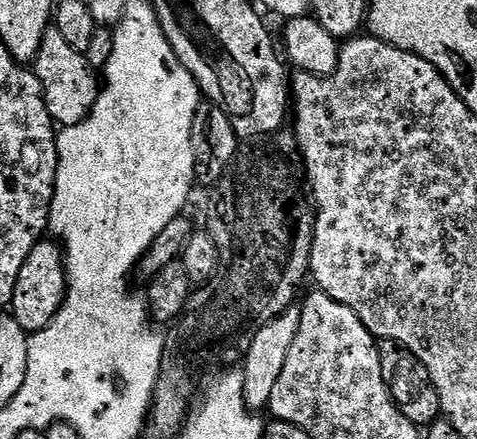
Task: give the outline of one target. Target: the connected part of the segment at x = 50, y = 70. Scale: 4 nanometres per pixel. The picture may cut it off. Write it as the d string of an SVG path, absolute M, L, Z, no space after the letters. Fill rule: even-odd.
M57 29L47 30L46 36L42 38L32 70L42 86L42 96L48 105L48 113L59 128L75 127L88 118L98 100L99 72L90 66L83 52L72 49L72 45L68 45L68 41L60 37Z

